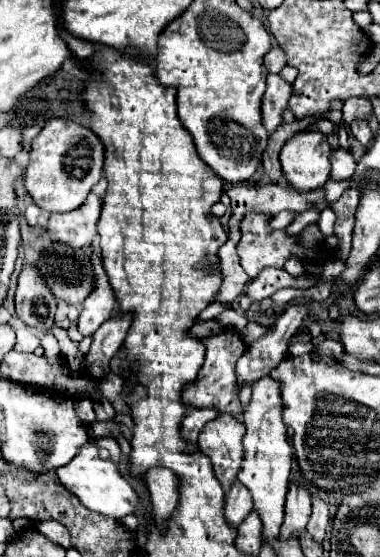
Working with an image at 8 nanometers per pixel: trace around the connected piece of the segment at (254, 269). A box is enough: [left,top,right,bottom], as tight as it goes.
[237,213,325,279]

